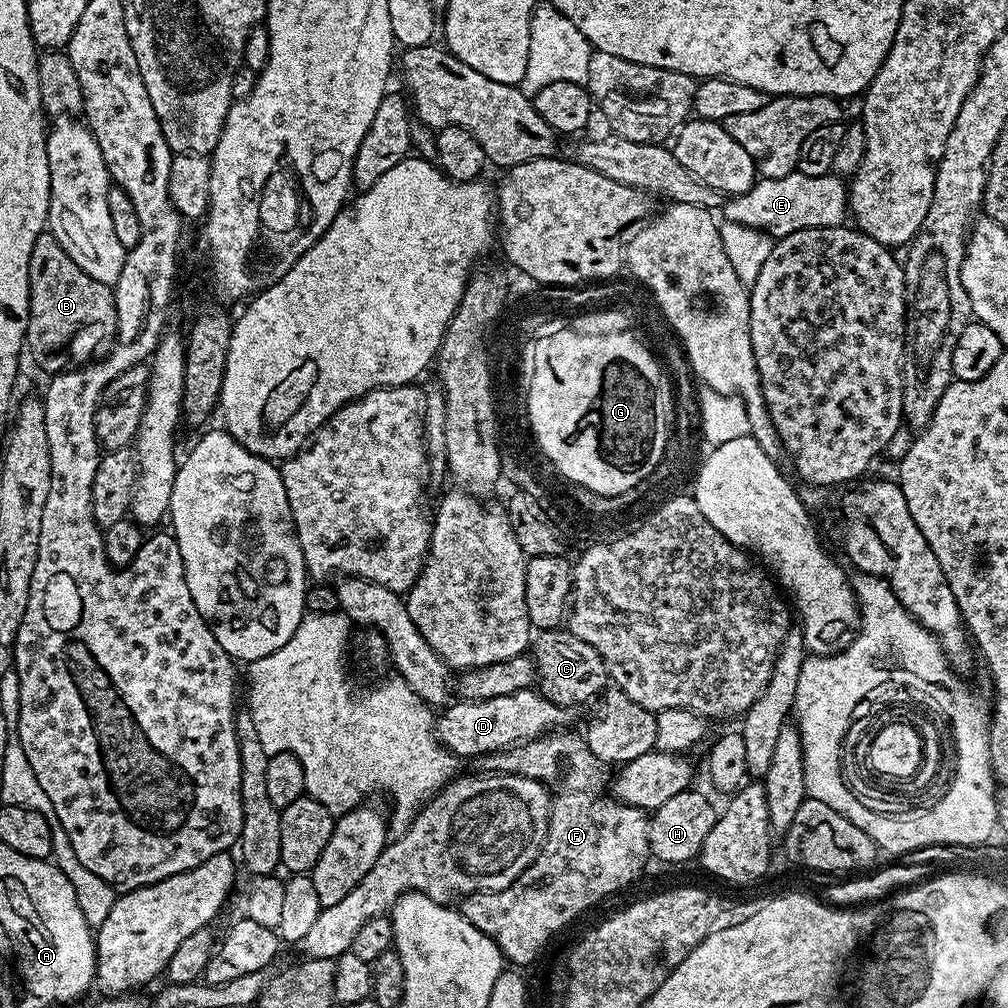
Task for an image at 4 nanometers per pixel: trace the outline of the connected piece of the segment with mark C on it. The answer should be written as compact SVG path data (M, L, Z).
M544 630L531 641L530 655L536 661L538 673L538 691L558 707L571 710L575 704L584 704L592 700L604 687L609 687L610 677L606 662L590 646L582 642L574 633L567 630Z

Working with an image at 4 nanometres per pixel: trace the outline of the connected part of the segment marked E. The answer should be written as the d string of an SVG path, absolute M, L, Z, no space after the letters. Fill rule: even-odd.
M795 171L782 178L757 179L749 192L725 199L722 216L779 238L807 228L837 227L849 211L848 194L845 181L835 174L807 176Z

